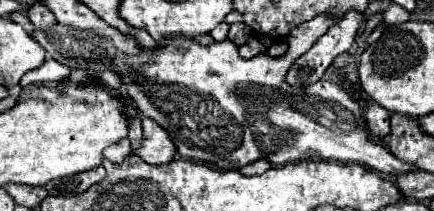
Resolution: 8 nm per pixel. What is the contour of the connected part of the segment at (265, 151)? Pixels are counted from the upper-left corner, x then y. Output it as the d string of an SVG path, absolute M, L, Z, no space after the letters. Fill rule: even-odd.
M318 16L310 22L304 22L290 34L290 50L284 56L270 58L268 54L260 54L250 60L240 58L238 46L230 40L224 40L220 44L212 42L210 46L204 46L184 34L162 38L156 48L148 48L138 42L138 56L124 54L110 40L104 40L94 32L76 30L72 26L62 24L54 24L46 30L36 30L34 38L44 46L48 58L68 68L80 68L92 74L98 74L102 70L114 70L116 74L120 74L122 84L126 86L126 94L136 104L140 114L152 118L168 132L170 140L176 146L176 152L182 158L210 162L212 166L224 170L242 168L260 158L266 158L272 166L282 166L298 160L338 160L342 164L364 164L380 174L390 176L418 170L418 166L398 160L388 148L368 140L362 110L358 102L352 98L352 94L340 84L322 80L308 86L308 90L290 90L290 86L282 82L288 66L292 64L292 58L300 58L304 52L308 52L314 46L314 42L322 34L326 34L330 24L334 24L330 16Z

